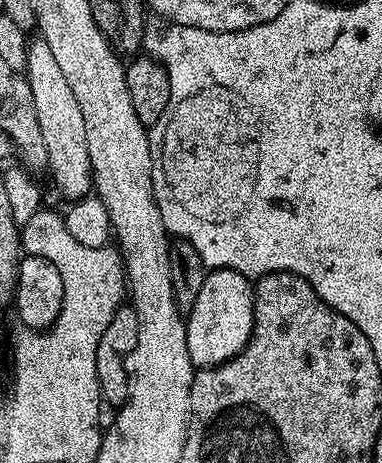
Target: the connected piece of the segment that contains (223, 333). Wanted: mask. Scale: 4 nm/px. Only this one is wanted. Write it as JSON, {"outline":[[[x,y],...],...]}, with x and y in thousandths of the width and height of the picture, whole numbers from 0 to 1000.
{"outline":[[[552,581],[526,616],[524,635],[503,657],[487,689],[487,732],[492,734],[492,769],[510,795],[571,790],[599,773],[615,773],[654,741],[665,715],[665,620],[657,603],[615,583]]]}

